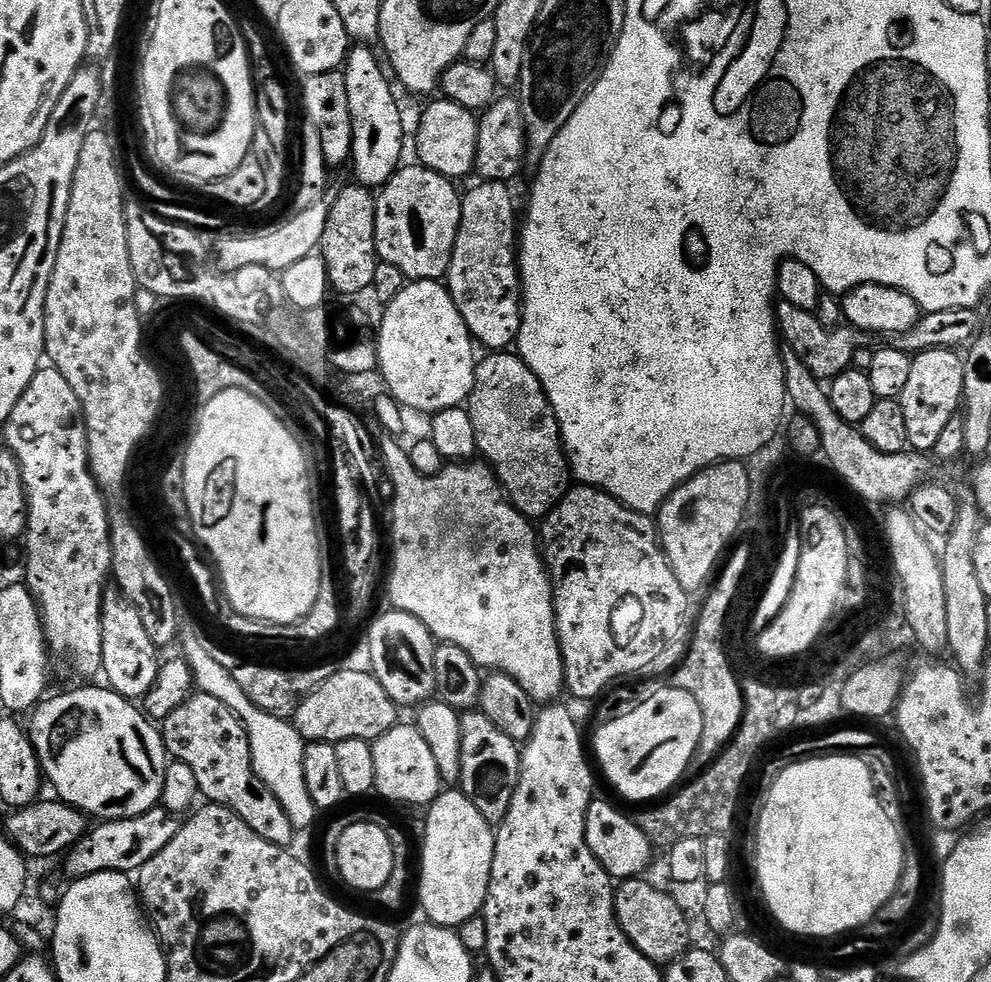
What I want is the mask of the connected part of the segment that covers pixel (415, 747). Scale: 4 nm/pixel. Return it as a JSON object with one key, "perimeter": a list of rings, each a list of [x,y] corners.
{"perimeter":[[[398,722],[386,734],[371,741],[374,750],[375,795],[396,804],[424,804],[430,806],[442,791],[438,766],[426,738],[417,730],[415,723]]]}

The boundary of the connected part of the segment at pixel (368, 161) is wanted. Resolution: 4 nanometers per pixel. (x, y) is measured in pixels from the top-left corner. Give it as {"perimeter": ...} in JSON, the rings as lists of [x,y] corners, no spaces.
{"perimeter":[[[368,46],[353,47],[344,60],[342,71],[346,82],[346,102],[350,102],[352,123],[350,168],[356,171],[355,183],[369,190],[379,190],[401,167],[400,155],[404,152],[404,116],[396,105],[395,94],[392,93],[393,81],[381,57],[379,55],[376,57],[372,50]]]}

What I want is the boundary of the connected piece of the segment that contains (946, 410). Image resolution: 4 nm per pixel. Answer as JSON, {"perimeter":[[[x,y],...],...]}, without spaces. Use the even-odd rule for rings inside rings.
{"perimeter":[[[931,348],[912,356],[910,379],[898,397],[902,414],[906,417],[908,448],[913,452],[928,454],[935,449],[942,430],[951,420],[957,419],[964,403],[962,374],[964,356],[950,348]]]}

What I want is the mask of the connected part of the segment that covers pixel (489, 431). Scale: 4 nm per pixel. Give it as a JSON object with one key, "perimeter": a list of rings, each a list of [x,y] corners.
{"perimeter":[[[493,351],[485,360],[483,357],[477,363],[474,386],[472,393],[468,395],[466,407],[470,414],[470,423],[474,425],[474,438],[478,438],[477,453],[482,457],[483,463],[495,472],[505,496],[526,517],[547,516],[570,487],[570,469],[560,437],[558,418],[534,370],[530,370],[530,366],[526,366],[526,362],[515,351]]]}

